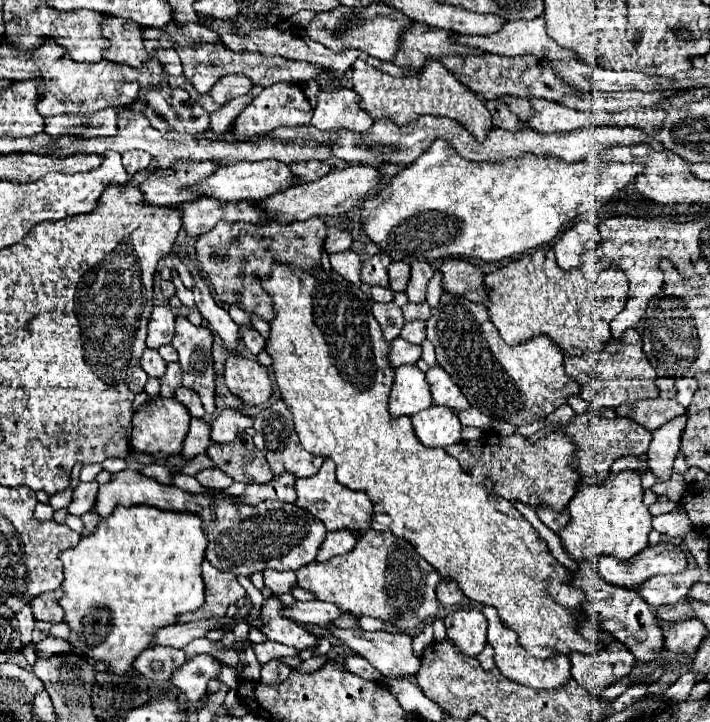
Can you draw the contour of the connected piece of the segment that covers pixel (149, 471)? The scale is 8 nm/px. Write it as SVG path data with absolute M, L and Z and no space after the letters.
M161 464L145 466L143 474L149 476L149 478L153 478L153 480L157 480L157 482L161 482L161 484L173 484L173 480L171 480L171 472L169 472L165 466L161 466Z

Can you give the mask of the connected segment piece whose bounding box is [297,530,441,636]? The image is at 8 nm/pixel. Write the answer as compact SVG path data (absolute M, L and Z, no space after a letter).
M367 532L357 546L343 554L327 560L325 564L307 564L297 570L297 582L301 588L315 594L317 600L331 602L353 618L373 616L385 624L393 624L395 632L417 636L421 628L437 616L439 602L435 590L441 582L433 566L429 566L409 542L397 540L393 534Z

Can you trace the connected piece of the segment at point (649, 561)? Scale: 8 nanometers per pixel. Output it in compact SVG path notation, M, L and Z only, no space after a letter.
M661 542L645 548L641 556L633 556L629 564L621 564L621 560L613 560L613 556L601 558L597 564L599 574L607 584L639 590L641 584L651 576L683 572L687 568L687 556L679 546Z

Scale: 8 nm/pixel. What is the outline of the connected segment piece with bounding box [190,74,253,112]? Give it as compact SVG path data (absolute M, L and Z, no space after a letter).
M233 74L219 79L207 94L201 95L195 93L196 91L194 90L190 97L199 102L201 106L205 106L209 112L213 112L213 110L225 105L231 98L247 94L251 88L253 88L253 82L245 74Z

